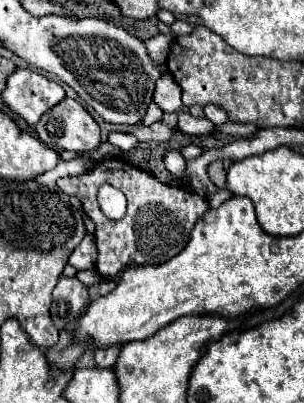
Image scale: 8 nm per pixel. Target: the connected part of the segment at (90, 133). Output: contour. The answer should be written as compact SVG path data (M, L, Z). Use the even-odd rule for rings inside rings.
M73 98L47 110L35 126L39 140L51 148L87 152L99 146L101 132L91 114Z

